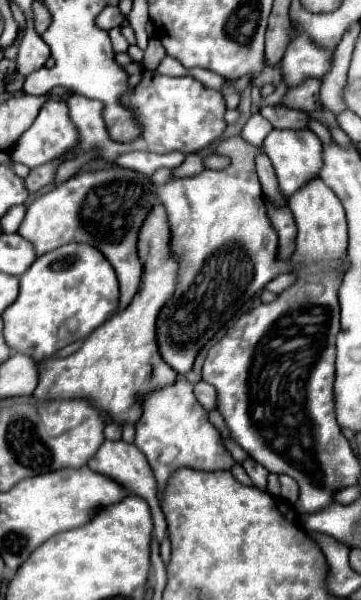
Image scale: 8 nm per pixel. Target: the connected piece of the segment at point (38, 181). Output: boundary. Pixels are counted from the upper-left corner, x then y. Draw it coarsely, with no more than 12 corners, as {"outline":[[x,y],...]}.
{"outline":[[63,160],[37,166],[25,178],[27,192],[37,192],[53,180]]}

